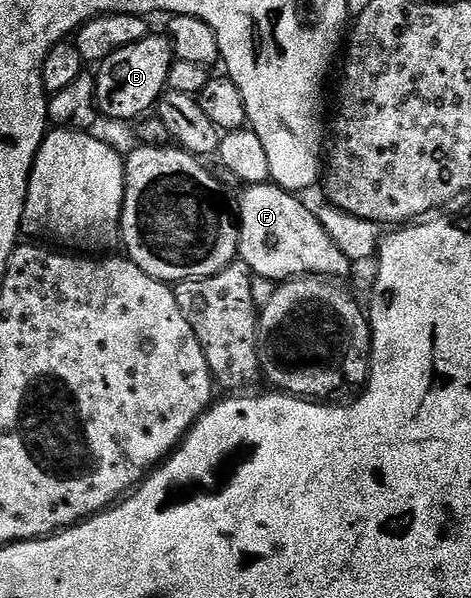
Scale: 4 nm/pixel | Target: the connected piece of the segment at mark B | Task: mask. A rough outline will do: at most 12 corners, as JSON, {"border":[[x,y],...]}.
{"border":[[151,33],[96,67],[105,118],[141,120],[167,90],[174,50]]}

